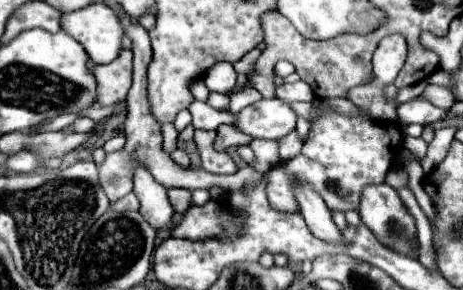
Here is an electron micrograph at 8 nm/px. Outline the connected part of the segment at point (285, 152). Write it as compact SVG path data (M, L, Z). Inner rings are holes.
M294 129L294 133L288 133L288 137L282 137L282 139L278 139L278 149L280 149L280 157L284 159L292 159L292 157L296 157L298 153L300 153L300 149L302 149L302 139L298 137L298 133L296 133L296 129Z

